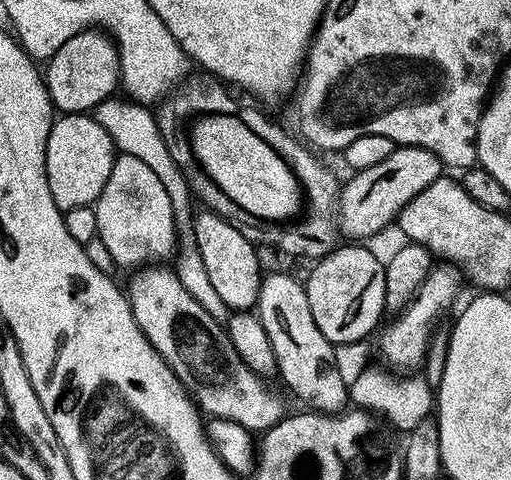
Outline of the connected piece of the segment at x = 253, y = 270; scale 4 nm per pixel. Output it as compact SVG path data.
M208 211L198 212L192 225L193 241L203 261L207 277L219 294L223 303L231 311L245 311L254 308L257 303L258 289L261 287L262 274L259 273L259 259L256 246L235 227Z

